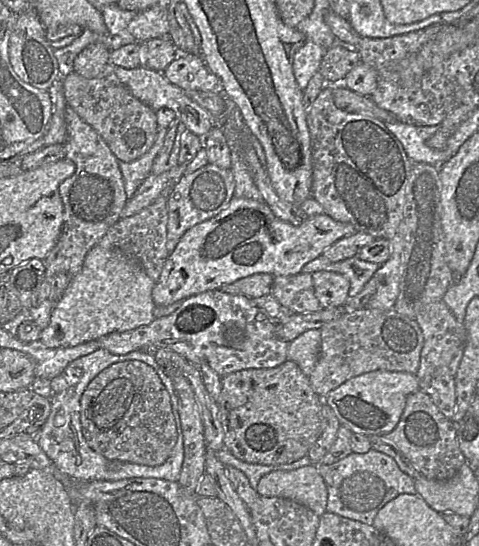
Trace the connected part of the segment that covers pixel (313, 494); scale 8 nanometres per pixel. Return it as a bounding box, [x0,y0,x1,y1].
[256,465,328,516]

